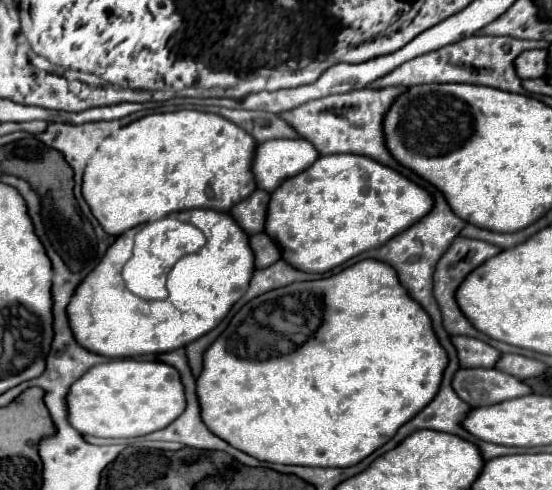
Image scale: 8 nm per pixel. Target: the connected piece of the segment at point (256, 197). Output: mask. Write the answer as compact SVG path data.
M257 189L253 191L253 195L249 195L249 199L243 199L241 203L237 203L229 213L245 229L245 233L255 235L257 231L265 229L267 205L269 205L269 193L263 189Z

